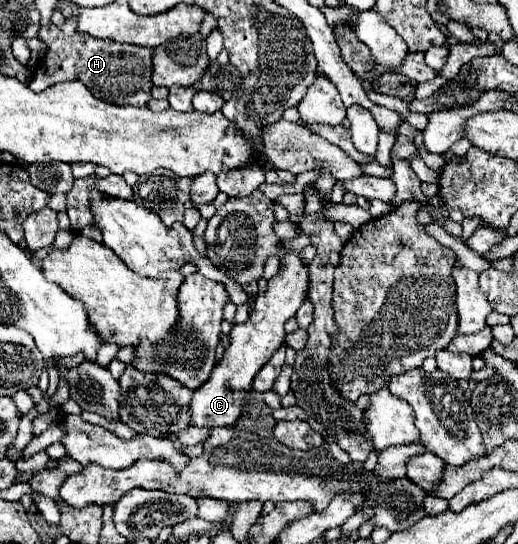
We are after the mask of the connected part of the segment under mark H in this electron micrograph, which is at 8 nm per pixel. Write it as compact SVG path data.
M74 19L64 21L60 27L56 25L40 27L38 39L46 43L48 53L42 65L34 71L34 77L30 79L30 89L44 91L58 81L80 79L94 93L94 97L106 103L144 107L150 101L150 89L152 89L150 73L152 73L154 49L114 43L106 39L94 39L90 35L76 33L74 27L76 27Z

